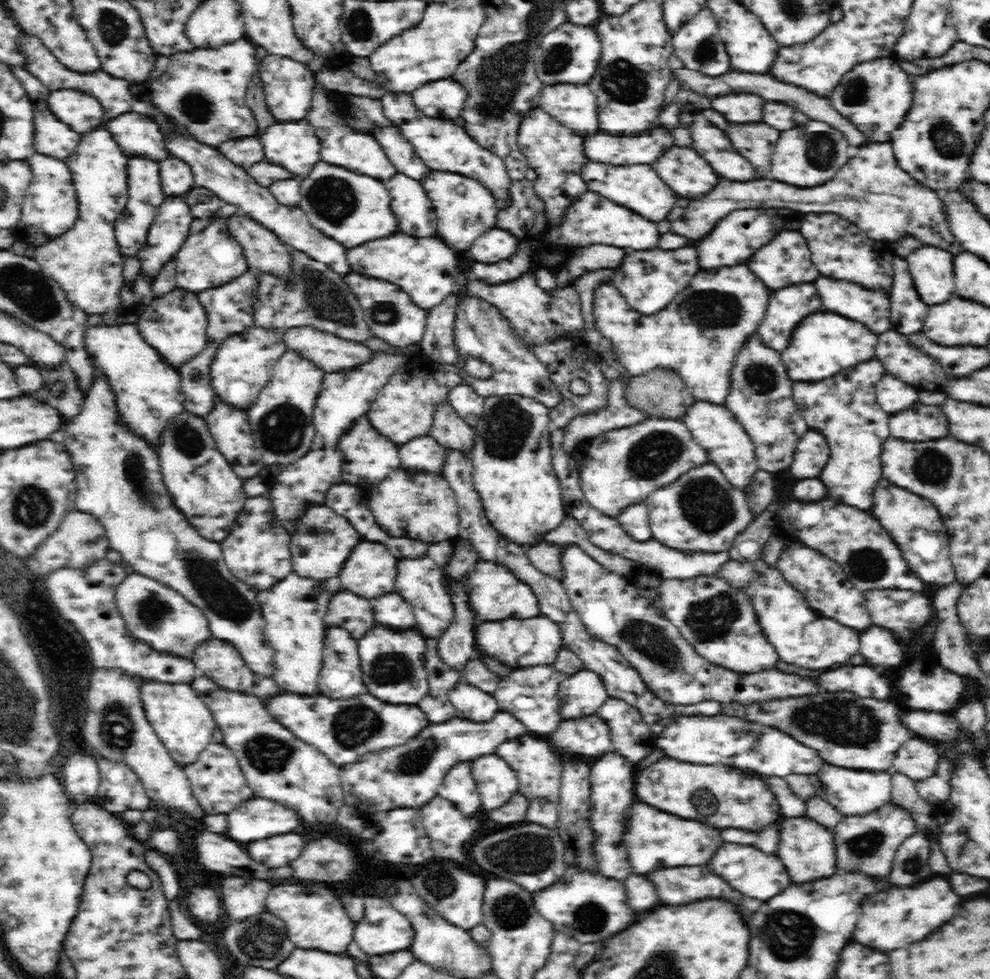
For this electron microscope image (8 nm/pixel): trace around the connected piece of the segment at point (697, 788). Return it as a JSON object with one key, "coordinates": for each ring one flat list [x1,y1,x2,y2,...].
{"coordinates":[[664,758,638,774,636,792,640,802,654,806,662,812,676,814,680,818,694,818,710,822,718,828,760,830,780,818,781,810,775,796,760,782,748,780,726,766,688,764,674,758]]}

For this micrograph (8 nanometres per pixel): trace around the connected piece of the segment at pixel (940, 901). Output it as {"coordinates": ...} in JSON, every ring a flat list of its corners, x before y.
{"coordinates":[[944,875,934,876,928,882,922,882,914,888,892,888,888,892,878,892,876,896,868,896,862,904,862,918,858,922,858,930,854,938,874,950,896,950,912,942,924,940,942,924,950,922,962,910,964,898,952,888,952,884]]}

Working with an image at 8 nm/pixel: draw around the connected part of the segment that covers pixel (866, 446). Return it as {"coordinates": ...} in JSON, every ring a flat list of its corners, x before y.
{"coordinates":[[874,358,822,381,810,384,793,381,797,410,805,418,808,428,820,431,830,445,830,460,819,475,827,496,858,510,870,510,874,506,874,490,882,480,880,450,882,442,890,436,890,414,880,408,874,388,882,372,882,364]]}

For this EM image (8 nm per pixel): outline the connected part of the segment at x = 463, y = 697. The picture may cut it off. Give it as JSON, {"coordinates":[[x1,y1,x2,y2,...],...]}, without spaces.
{"coordinates":[[465,679,460,680,458,686,454,686,448,698,454,706,457,718,478,725,490,722,501,710,493,694,482,692,477,686,468,684]]}

